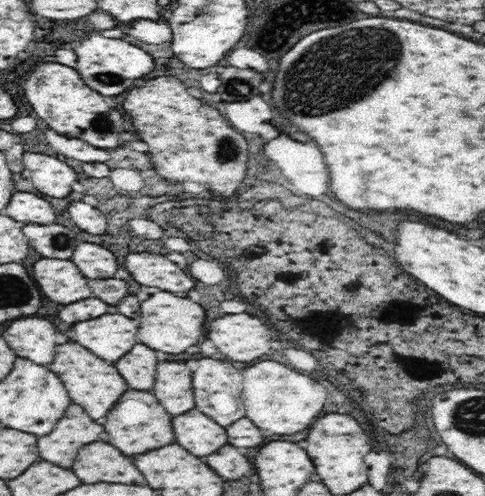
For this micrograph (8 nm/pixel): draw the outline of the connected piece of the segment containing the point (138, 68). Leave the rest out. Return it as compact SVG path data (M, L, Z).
M91 29L91 35L85 41L81 41L81 45L75 49L75 53L77 53L75 69L81 73L81 79L91 89L95 89L105 97L113 97L127 91L131 87L131 81L151 73L155 67L153 57L147 55L147 51L143 51L141 47L137 47L133 41L109 39L109 37L103 37L101 33L95 35L93 29Z

